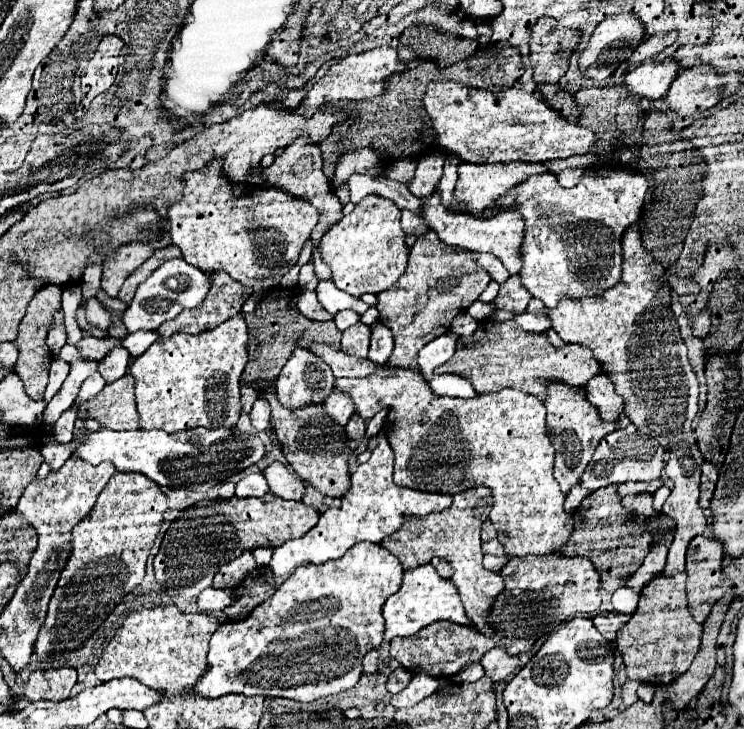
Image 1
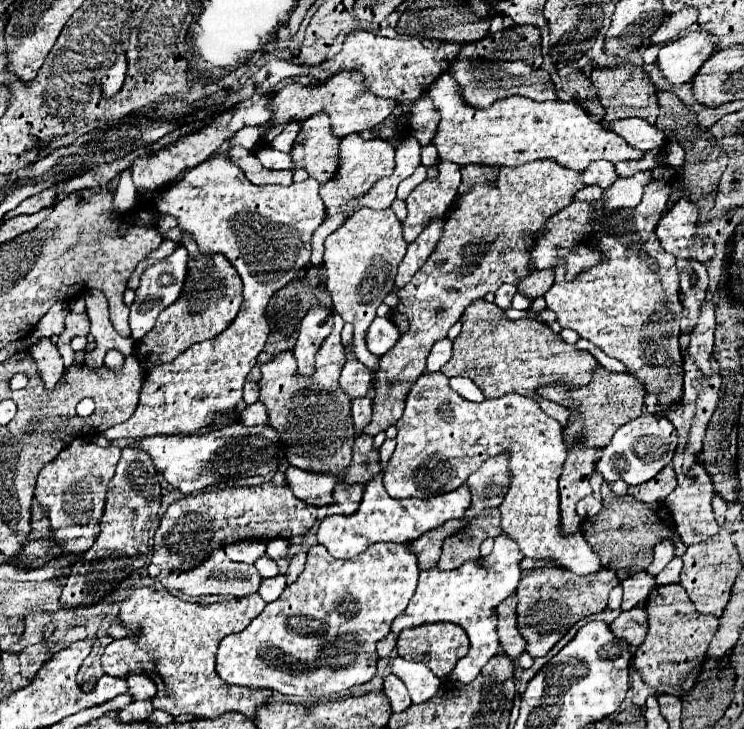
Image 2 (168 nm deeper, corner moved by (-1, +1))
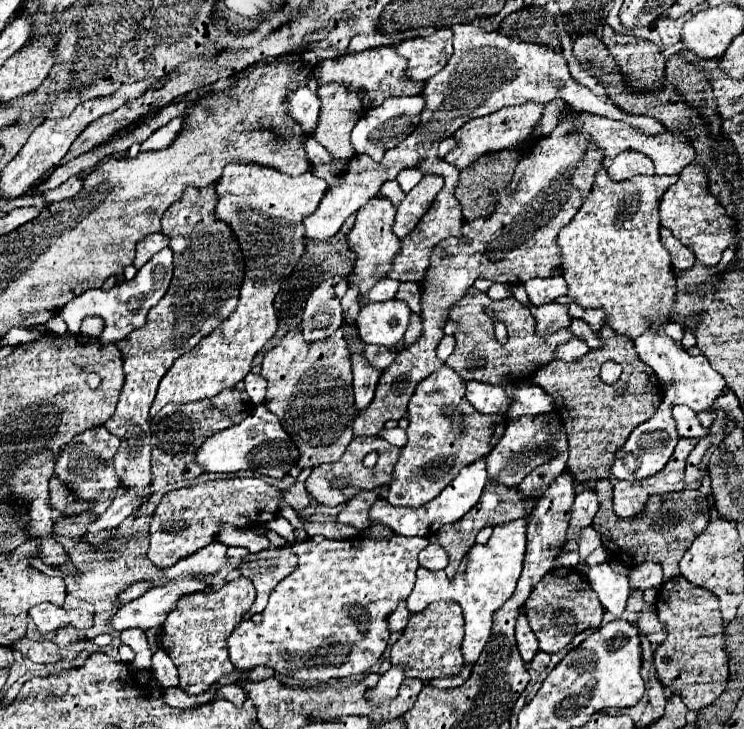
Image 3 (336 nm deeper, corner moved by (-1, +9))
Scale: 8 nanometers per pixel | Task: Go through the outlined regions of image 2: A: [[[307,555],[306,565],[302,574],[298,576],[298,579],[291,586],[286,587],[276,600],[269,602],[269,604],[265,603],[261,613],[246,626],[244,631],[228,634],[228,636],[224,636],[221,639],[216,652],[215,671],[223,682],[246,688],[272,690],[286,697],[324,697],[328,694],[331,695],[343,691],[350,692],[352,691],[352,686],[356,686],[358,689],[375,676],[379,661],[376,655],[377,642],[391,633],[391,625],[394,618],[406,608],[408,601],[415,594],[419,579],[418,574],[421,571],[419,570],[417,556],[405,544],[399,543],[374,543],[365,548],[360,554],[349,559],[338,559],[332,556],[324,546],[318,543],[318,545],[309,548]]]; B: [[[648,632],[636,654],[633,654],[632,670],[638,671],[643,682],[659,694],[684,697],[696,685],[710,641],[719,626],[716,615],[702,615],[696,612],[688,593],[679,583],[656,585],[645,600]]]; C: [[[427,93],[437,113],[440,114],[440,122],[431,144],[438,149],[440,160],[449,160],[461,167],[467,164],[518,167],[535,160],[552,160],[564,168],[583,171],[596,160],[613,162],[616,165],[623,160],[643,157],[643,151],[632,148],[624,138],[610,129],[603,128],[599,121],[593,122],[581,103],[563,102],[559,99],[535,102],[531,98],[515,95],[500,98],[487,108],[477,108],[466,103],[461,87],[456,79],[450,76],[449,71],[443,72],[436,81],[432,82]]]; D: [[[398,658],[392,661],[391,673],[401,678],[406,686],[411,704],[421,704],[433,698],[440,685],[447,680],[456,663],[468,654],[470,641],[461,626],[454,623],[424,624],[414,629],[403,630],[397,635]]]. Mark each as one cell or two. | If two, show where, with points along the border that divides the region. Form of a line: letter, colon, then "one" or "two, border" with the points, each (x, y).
A: one
B: one
C: one
D: two, border (399, 657), (423, 663), (443, 680)

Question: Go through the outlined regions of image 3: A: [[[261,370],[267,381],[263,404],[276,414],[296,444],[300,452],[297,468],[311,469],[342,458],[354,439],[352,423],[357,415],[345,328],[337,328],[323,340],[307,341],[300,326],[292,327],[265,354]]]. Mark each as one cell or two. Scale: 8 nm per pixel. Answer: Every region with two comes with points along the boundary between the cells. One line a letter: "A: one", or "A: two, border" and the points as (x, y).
A: one

